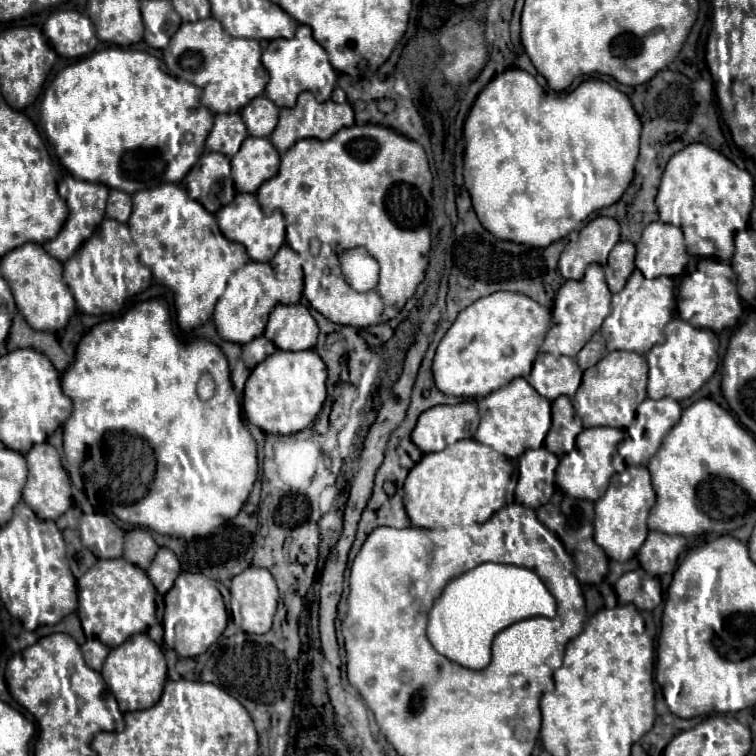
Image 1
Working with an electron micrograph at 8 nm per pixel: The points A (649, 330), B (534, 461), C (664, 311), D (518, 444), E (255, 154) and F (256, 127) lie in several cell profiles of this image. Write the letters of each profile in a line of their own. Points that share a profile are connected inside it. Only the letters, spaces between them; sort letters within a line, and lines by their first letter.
A C
B
D
E
F

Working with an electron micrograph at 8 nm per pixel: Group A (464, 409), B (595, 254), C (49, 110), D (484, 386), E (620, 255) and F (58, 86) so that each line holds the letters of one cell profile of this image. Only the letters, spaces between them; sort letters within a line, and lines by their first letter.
A
B
C F
D
E

